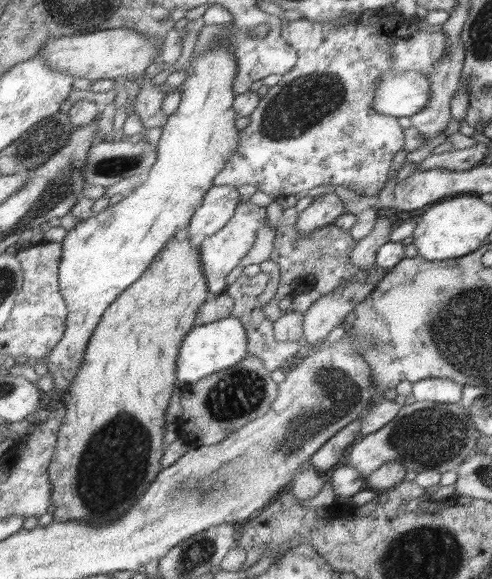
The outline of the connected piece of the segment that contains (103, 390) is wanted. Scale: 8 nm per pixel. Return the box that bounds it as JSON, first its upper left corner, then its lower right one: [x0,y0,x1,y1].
[46,236,207,526]

